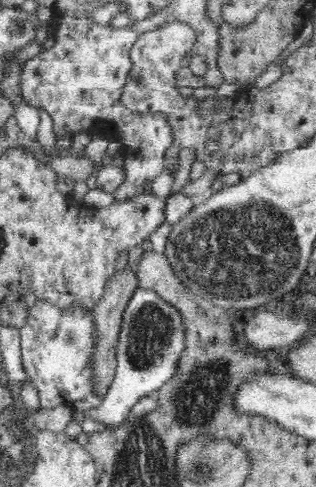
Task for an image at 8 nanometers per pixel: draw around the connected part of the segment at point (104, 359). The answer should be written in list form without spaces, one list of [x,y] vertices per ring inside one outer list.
[[[126,265],[124,269],[114,271],[109,279],[104,283],[104,290],[101,297],[95,302],[92,315],[97,332],[97,345],[95,345],[95,357],[93,357],[93,374],[95,374],[95,392],[93,401],[102,399],[114,377],[117,367],[116,353],[119,345],[119,335],[121,335],[127,307],[135,295],[135,291],[140,288],[137,279],[137,265]]]

